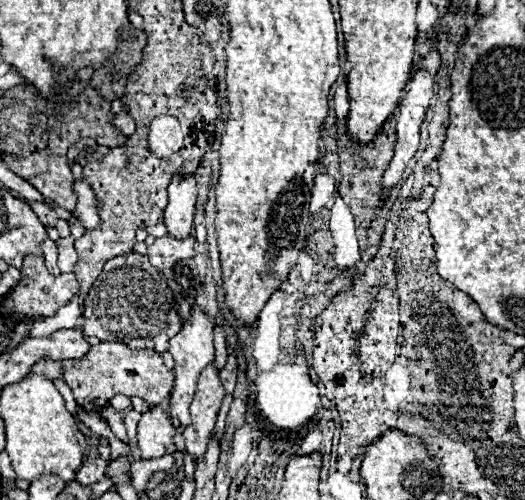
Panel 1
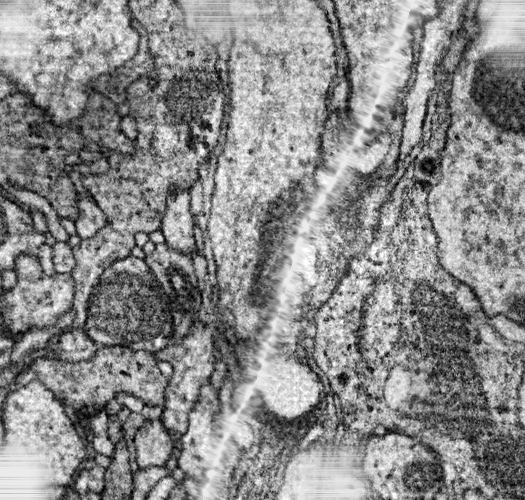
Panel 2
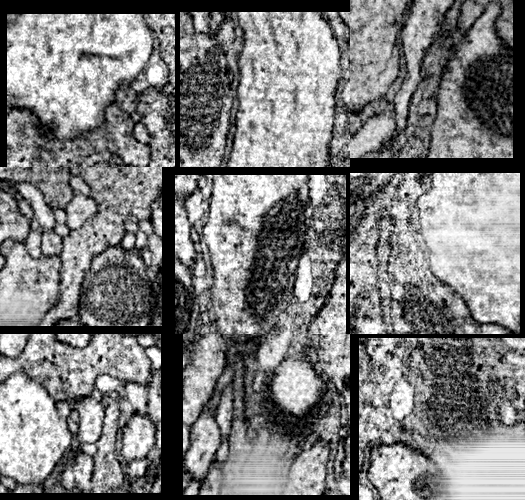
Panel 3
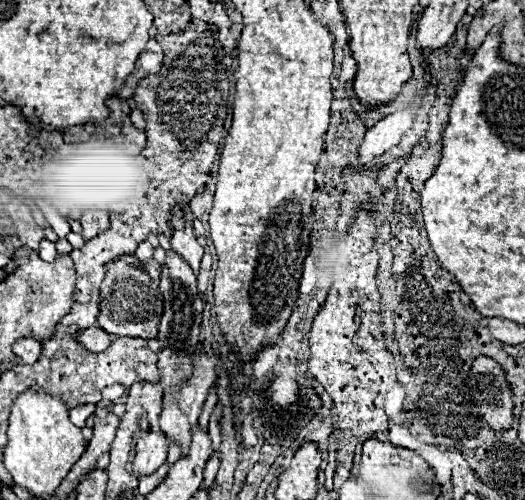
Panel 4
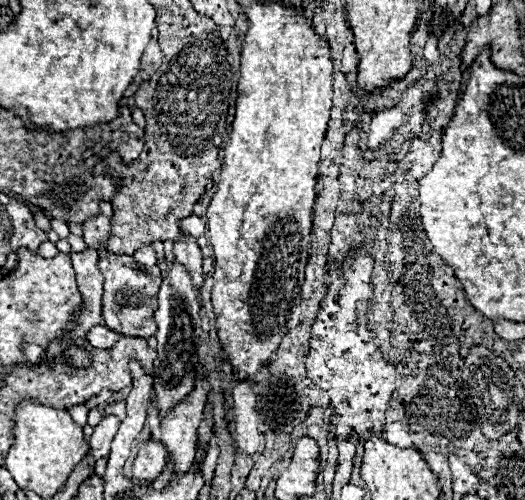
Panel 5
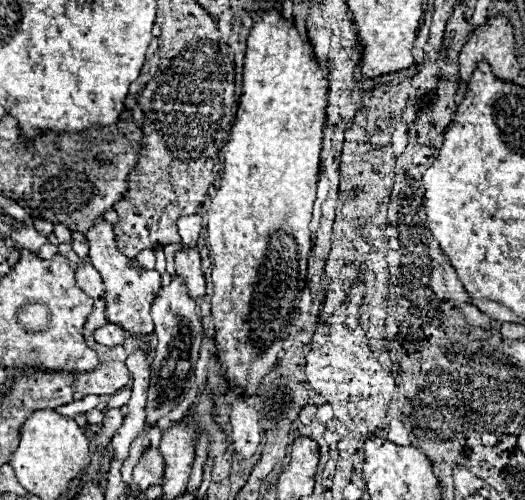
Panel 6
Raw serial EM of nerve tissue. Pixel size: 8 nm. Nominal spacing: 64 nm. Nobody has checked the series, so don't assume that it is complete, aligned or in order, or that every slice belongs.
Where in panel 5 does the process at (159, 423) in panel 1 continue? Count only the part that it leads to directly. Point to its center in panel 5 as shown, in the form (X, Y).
(152, 458)

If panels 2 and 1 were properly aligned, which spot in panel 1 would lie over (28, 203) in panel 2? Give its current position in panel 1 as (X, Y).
(30, 198)

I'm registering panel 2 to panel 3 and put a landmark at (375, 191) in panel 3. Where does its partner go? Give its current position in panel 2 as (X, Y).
(383, 180)

